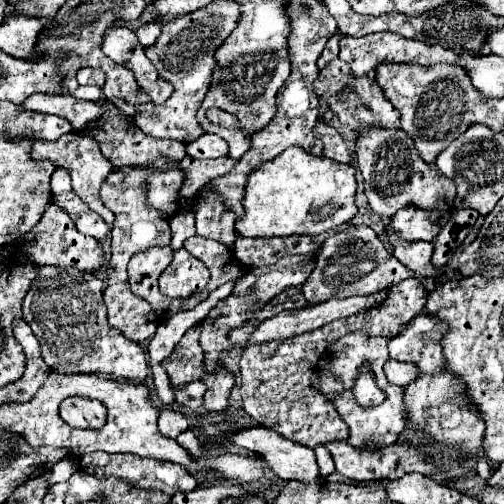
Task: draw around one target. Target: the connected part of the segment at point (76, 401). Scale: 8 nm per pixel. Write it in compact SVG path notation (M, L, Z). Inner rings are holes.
M70 397L60 405L60 417L66 423L80 425L104 425L106 423L106 405L102 401L94 401L88 397Z

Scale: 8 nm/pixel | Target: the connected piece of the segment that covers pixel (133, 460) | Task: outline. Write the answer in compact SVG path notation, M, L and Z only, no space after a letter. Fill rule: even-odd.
M88 453L80 459L80 469L88 475L104 477L104 475L124 475L124 479L132 479L132 483L140 483L140 487L156 487L168 495L176 495L180 491L192 491L198 487L198 481L194 475L188 475L180 465L158 461L158 459L146 459L136 457L132 453Z

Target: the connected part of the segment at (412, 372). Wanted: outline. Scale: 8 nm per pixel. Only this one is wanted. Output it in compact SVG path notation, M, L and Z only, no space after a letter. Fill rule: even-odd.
M388 359L388 363L384 365L384 371L386 371L386 377L390 383L402 385L402 387L412 383L412 379L416 379L416 375L420 375L420 371L416 371L416 365L400 363L394 359Z

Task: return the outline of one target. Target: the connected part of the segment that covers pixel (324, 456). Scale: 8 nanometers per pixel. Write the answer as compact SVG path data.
M320 445L320 447L316 447L316 461L318 461L318 467L320 467L320 475L322 475L322 479L326 479L328 475L332 475L336 469L334 469L334 461L332 461L332 457L328 455L328 451L326 451L326 445Z

